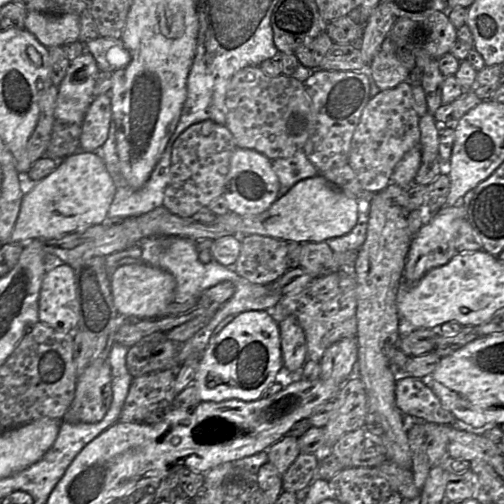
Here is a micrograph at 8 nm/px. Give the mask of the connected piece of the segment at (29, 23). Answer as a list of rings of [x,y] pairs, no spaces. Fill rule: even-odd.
[[[29,11],[26,15],[25,29],[30,31],[46,47],[63,46],[79,40],[80,15],[48,15]]]

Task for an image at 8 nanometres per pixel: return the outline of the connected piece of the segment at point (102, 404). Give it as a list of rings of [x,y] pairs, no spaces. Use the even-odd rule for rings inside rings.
[[[96,359],[78,377],[74,399],[62,420],[68,423],[98,423],[107,414],[112,401],[109,361]]]

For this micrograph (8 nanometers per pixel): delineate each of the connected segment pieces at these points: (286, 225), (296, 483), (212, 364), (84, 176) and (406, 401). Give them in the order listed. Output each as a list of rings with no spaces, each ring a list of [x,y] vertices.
[[[316,175],[297,182],[286,194],[278,197],[266,211],[260,214],[243,216],[230,211],[224,215],[218,215],[215,224],[206,225],[221,225],[228,231],[240,236],[258,234],[282,238],[286,241],[297,241],[303,244],[306,242],[323,242],[331,238],[343,236],[352,230],[357,219],[357,200],[335,188],[321,175]]]
[[[301,452],[282,475],[283,489],[296,493],[313,482],[319,464],[319,455]]]
[[[266,310],[236,315],[218,334],[213,334],[201,356],[193,384],[200,401],[238,399],[256,401],[272,383],[284,375],[278,322]]]
[[[78,150],[70,154],[43,180],[33,184],[22,199],[20,212],[9,242],[61,238],[107,221],[115,196],[115,185],[98,152]]]
[[[399,375],[395,387],[396,405],[406,418],[418,419],[439,425],[454,425],[473,434],[484,434],[486,428],[475,428],[458,421],[446,410],[433,393],[426,379]]]

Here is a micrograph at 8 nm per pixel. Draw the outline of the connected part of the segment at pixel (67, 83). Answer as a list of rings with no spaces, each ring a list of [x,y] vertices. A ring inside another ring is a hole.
[[[86,50],[71,61],[58,88],[56,120],[67,123],[83,122],[94,99],[93,90],[99,72],[96,60]]]

